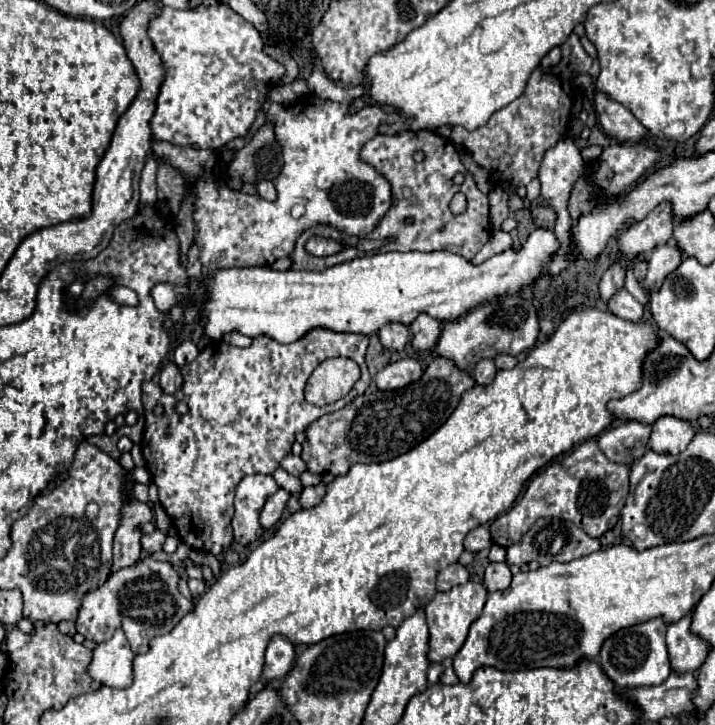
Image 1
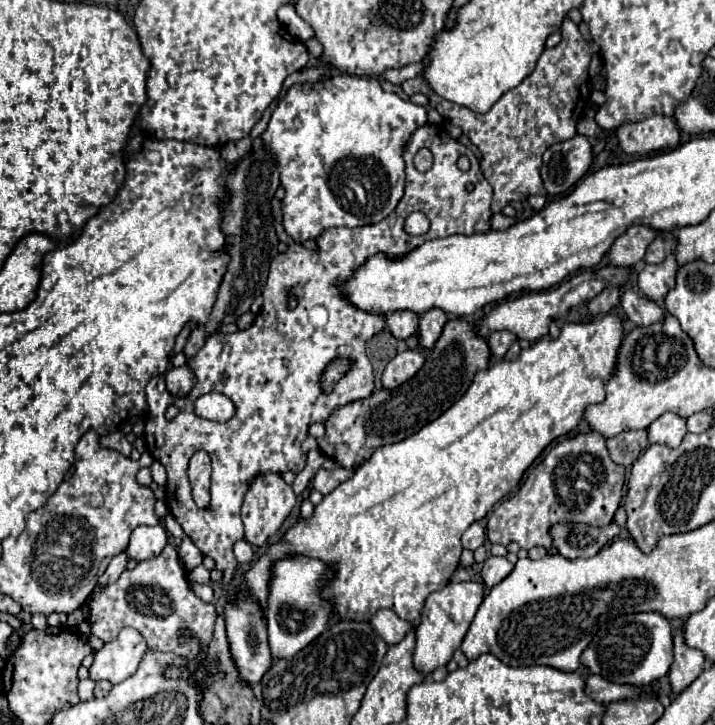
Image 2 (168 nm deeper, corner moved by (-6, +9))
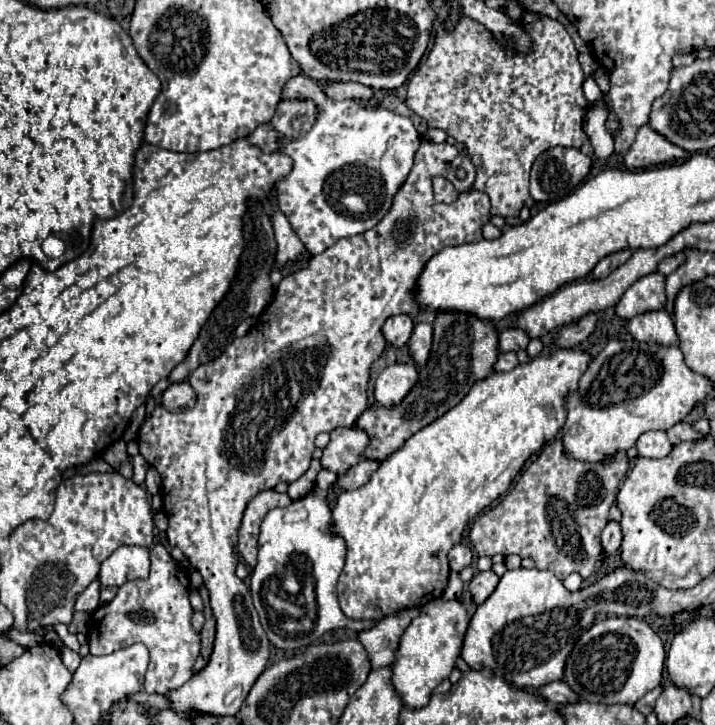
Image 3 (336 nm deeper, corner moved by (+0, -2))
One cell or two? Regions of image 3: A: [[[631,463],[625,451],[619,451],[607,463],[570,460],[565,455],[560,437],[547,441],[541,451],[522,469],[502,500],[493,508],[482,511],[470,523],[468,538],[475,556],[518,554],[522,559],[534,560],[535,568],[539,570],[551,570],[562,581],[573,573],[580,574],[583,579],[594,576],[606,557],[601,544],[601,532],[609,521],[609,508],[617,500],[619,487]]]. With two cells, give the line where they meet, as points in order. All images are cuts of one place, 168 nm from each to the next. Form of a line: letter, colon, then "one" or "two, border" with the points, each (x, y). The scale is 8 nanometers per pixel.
A: one

